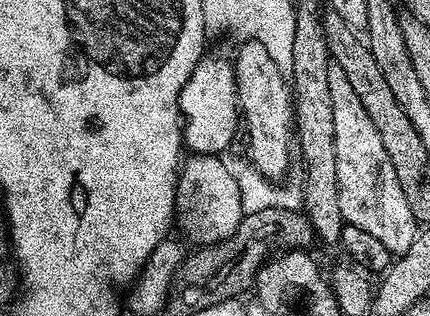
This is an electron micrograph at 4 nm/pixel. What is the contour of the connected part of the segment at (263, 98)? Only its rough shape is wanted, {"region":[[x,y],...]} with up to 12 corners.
{"region":[[244,40],[235,95],[254,172],[293,157],[293,96],[269,51]]}

